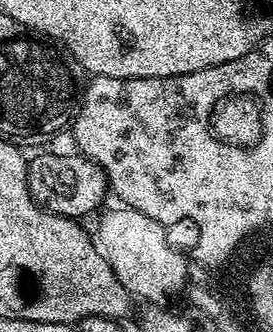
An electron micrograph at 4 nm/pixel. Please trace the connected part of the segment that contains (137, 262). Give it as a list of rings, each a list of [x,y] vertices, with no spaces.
[[[117,205],[114,211],[109,211],[101,219],[101,224],[95,230],[95,239],[101,248],[101,254],[111,265],[115,277],[129,290],[130,296],[138,300],[146,299],[149,305],[165,305],[168,299],[173,299],[177,294],[182,294],[186,286],[185,259],[169,244],[169,234],[165,226],[159,221],[151,221],[151,217],[139,213],[135,209],[124,205]]]

